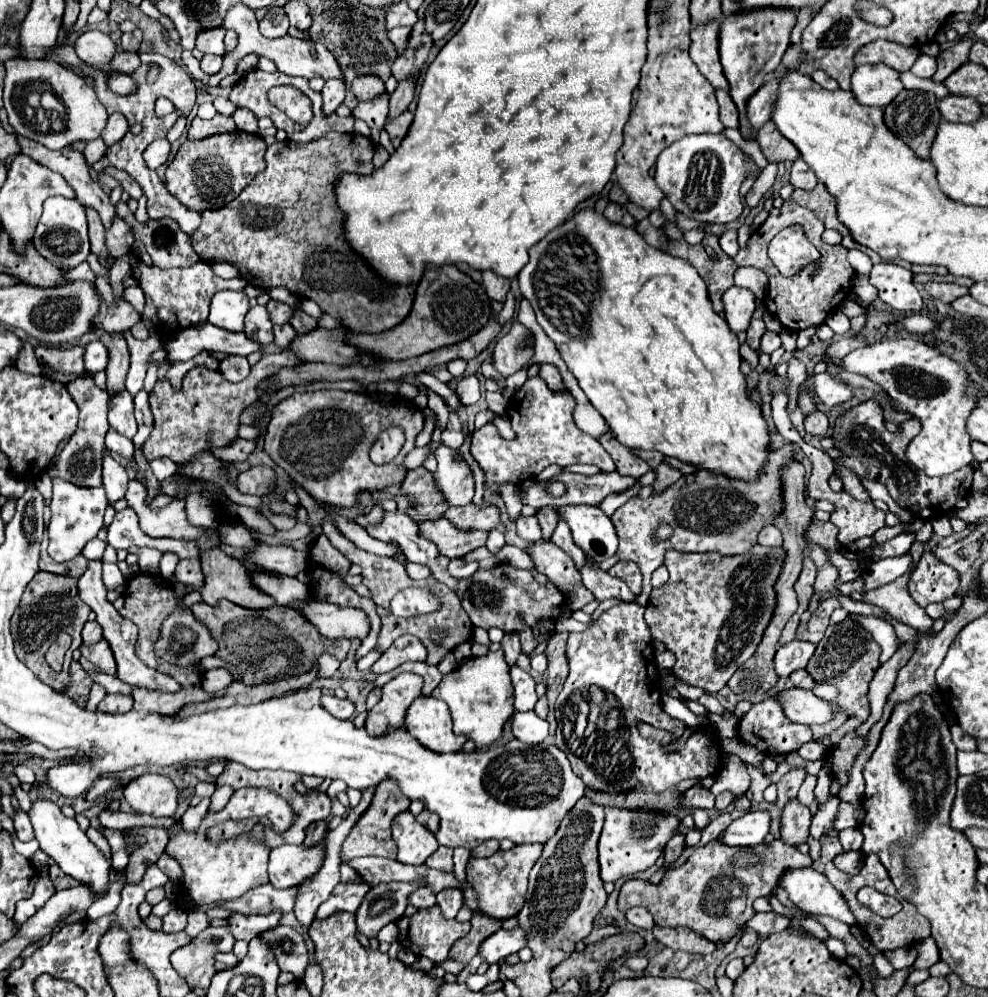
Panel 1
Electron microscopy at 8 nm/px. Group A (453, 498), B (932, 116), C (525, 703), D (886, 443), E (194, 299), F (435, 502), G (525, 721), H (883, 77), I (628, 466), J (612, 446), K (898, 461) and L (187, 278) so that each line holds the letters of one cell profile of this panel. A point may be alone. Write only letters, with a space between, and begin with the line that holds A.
A
B
C
D K
E L
F
G
H
I J

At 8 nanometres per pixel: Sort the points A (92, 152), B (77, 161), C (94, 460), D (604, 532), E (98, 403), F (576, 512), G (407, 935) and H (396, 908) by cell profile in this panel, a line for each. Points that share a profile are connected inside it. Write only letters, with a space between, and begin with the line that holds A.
A
B
C E
D F
G
H

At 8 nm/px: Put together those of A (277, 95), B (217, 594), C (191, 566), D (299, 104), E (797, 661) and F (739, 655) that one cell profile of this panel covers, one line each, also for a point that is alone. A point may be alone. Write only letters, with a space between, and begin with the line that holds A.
A D
B
C
E
F

